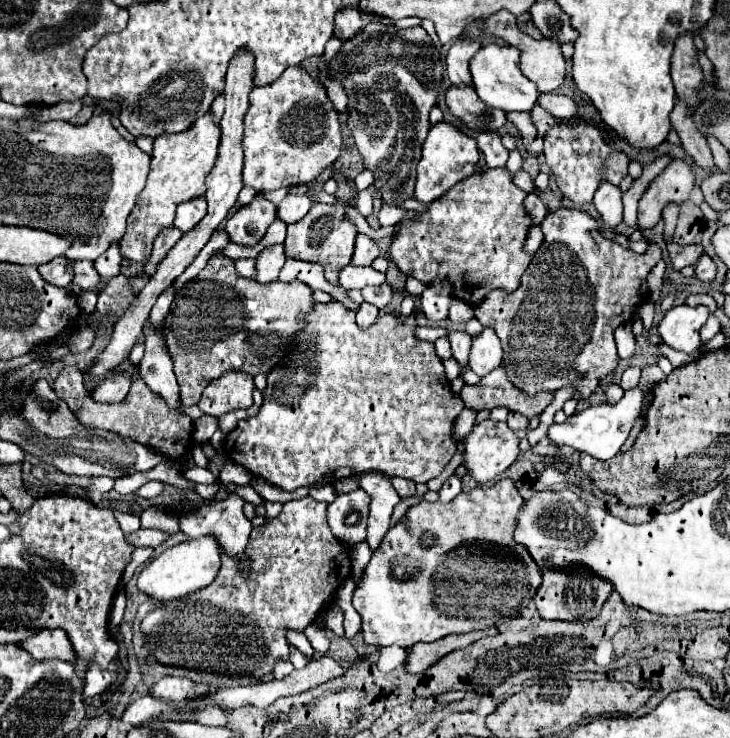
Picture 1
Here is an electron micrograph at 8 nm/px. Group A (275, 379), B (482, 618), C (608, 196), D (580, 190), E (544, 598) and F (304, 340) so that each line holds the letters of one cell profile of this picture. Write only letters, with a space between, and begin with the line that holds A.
A F
B
C
D
E

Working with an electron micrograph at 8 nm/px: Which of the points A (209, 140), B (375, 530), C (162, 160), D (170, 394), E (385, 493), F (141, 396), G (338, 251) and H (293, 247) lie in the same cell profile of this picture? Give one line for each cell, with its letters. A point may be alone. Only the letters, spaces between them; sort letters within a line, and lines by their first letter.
A C
B E
D
F
G H

